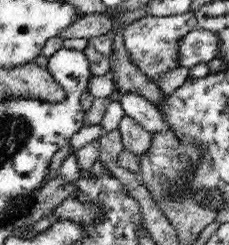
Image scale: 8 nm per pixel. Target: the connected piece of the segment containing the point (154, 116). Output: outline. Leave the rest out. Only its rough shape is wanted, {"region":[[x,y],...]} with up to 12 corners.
{"region":[[135,93],[119,100],[151,134],[167,129],[158,107]]}

